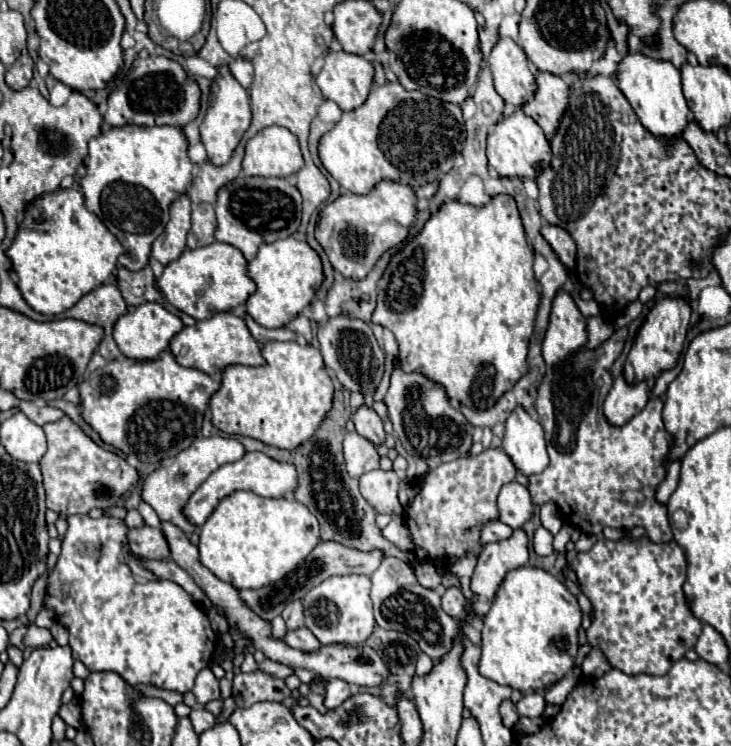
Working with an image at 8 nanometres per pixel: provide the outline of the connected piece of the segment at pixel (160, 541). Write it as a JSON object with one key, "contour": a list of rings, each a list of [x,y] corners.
{"contour":[[[132,528],[128,532],[128,548],[140,558],[168,558],[170,550],[160,528]]]}

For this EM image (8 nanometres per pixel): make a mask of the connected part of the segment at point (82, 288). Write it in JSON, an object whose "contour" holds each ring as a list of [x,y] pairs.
{"contour":[[[68,188],[40,196],[26,206],[16,240],[6,254],[18,274],[24,300],[40,314],[60,314],[72,308],[88,290],[106,282],[116,268],[118,256],[124,254],[124,246],[84,206],[84,194],[78,188]]]}

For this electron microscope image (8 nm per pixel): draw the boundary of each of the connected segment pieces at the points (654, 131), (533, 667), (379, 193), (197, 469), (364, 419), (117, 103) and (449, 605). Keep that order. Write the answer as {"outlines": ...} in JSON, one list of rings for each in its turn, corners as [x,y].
{"outlines":[[[[626,54],[618,66],[618,88],[634,108],[642,126],[654,138],[660,138],[666,144],[682,138],[682,132],[690,122],[690,108],[682,96],[680,70],[676,70],[670,62],[658,62],[642,54]]],[[[530,566],[510,570],[484,618],[480,674],[522,694],[550,690],[574,666],[580,622],[576,598],[554,574]]],[[[384,180],[366,196],[340,196],[322,212],[316,226],[316,240],[324,248],[330,264],[344,278],[366,278],[384,252],[402,244],[416,226],[416,194],[408,184]]],[[[210,436],[210,438],[200,438],[200,440],[194,440],[186,450],[182,450],[174,460],[172,464],[164,466],[164,468],[158,468],[156,472],[152,472],[144,484],[142,484],[142,490],[144,490],[144,502],[150,504],[158,518],[160,520],[168,520],[168,522],[174,522],[176,526],[180,526],[186,534],[192,534],[194,532],[194,526],[182,516],[182,506],[188,502],[190,494],[214,472],[218,470],[222,464],[228,464],[228,462],[236,462],[244,456],[244,446],[236,440],[236,438],[222,438],[222,436]]],[[[362,406],[354,416],[352,416],[354,424],[356,424],[356,432],[364,438],[368,438],[376,448],[380,444],[384,444],[386,440],[386,432],[384,432],[384,424],[378,418],[378,414],[366,406]]],[[[148,56],[144,58],[136,58],[128,78],[124,80],[124,86],[114,90],[108,96],[108,110],[104,114],[104,122],[108,126],[124,126],[124,124],[140,124],[140,126],[176,126],[176,128],[184,128],[188,122],[192,122],[198,112],[200,112],[200,86],[196,84],[196,80],[192,76],[188,76],[184,72],[184,68],[176,62],[170,60],[166,56]]],[[[448,588],[442,594],[442,608],[456,622],[460,622],[460,614],[464,614],[464,602],[466,602],[466,598],[458,588]]]]}

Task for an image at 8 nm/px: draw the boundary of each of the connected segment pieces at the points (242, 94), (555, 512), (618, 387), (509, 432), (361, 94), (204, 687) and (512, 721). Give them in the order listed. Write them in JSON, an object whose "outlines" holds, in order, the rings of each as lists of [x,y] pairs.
{"outlines":[[[[220,68],[220,74],[212,84],[206,118],[200,124],[202,144],[208,152],[208,160],[214,166],[224,166],[224,162],[228,162],[228,158],[232,158],[236,146],[240,144],[244,132],[250,126],[250,120],[252,120],[252,114],[250,114],[250,102],[248,102],[246,90],[234,80],[234,76],[226,68]]],[[[551,502],[544,503],[540,507],[539,514],[541,524],[552,534],[556,535],[563,525],[563,520],[560,516],[559,509]]],[[[618,376],[604,400],[604,416],[608,418],[608,422],[612,422],[612,426],[624,426],[624,422],[628,422],[632,416],[636,416],[648,402],[648,392],[646,392],[646,382],[640,384],[626,384],[624,376]]],[[[516,408],[506,420],[502,450],[524,476],[540,474],[548,466],[544,430],[538,420],[522,408]]],[[[328,52],[324,58],[324,64],[314,80],[326,100],[336,102],[344,112],[348,112],[348,110],[354,110],[356,106],[362,106],[364,98],[368,98],[368,90],[374,84],[374,66],[372,66],[372,62],[368,62],[366,58],[362,58],[358,54]]],[[[204,668],[200,670],[200,674],[196,676],[196,682],[194,682],[194,688],[192,688],[196,700],[200,704],[206,704],[210,700],[216,700],[220,698],[220,690],[218,690],[218,680],[216,676],[212,674],[210,668]]],[[[504,700],[502,706],[500,706],[500,716],[502,716],[502,722],[504,726],[508,726],[510,730],[518,724],[518,712],[516,712],[516,706],[510,702],[510,700]]]]}

